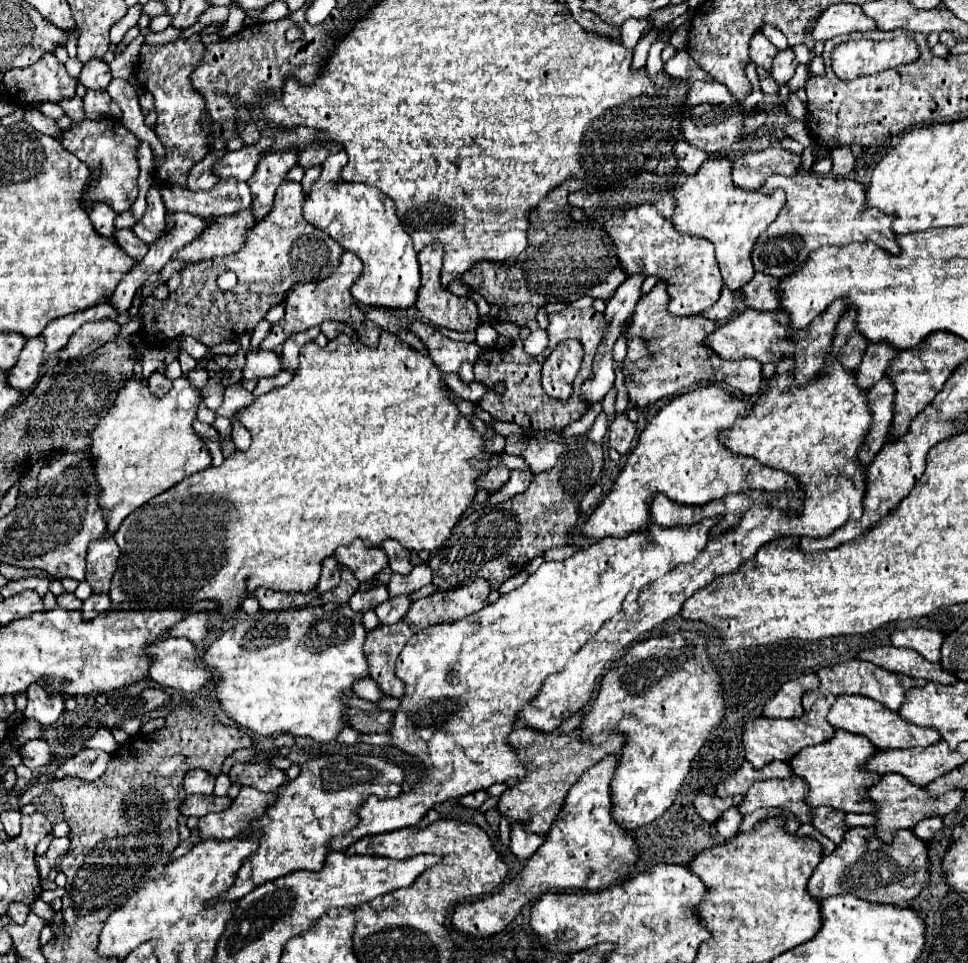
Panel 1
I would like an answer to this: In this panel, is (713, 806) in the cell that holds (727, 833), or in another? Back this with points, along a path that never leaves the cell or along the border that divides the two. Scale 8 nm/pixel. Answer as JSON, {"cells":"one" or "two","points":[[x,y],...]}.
{"cells":"two","points":[[715,823],[717,823],[717,820],[719,820],[720,815],[724,814],[724,811],[737,807]]}

